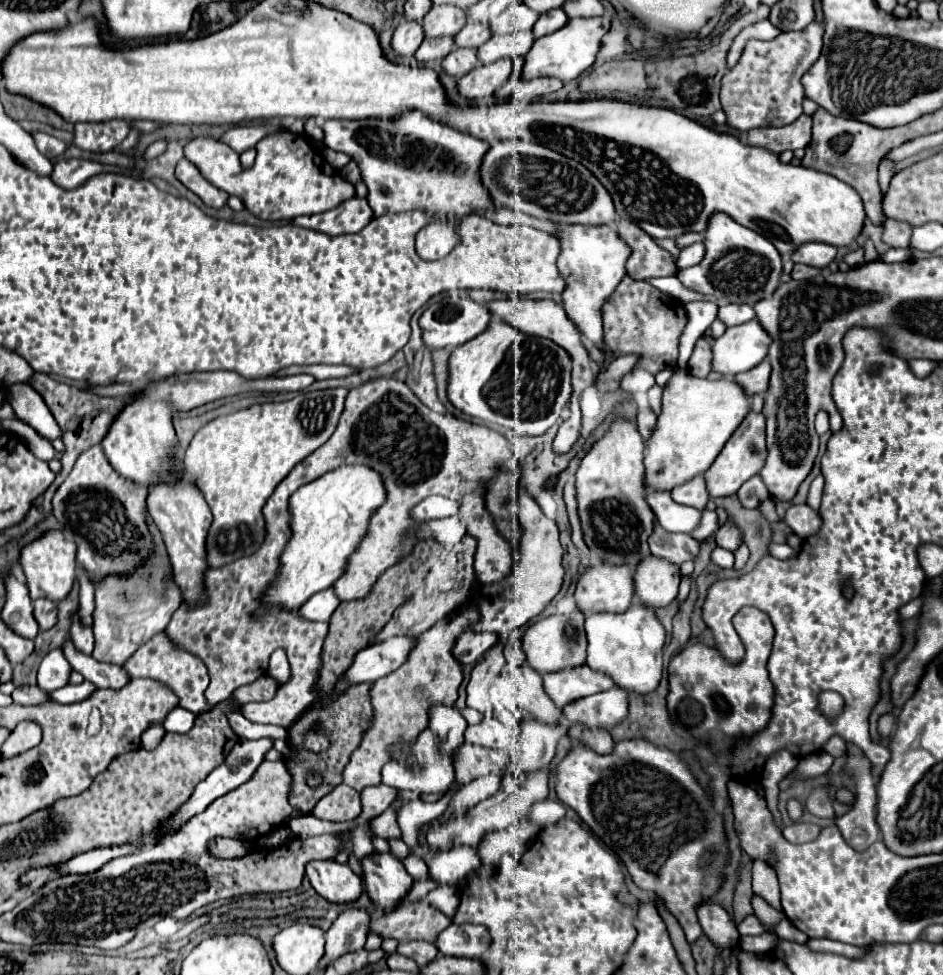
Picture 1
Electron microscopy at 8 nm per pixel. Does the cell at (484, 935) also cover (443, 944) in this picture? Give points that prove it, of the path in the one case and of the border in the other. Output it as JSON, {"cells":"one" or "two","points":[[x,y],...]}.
{"cells":"one","points":[[480,948],[444,945]]}

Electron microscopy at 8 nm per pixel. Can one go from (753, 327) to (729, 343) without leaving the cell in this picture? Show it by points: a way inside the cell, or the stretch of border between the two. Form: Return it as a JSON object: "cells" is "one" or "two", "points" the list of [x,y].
{"cells":"one","points":[[731,342]]}

